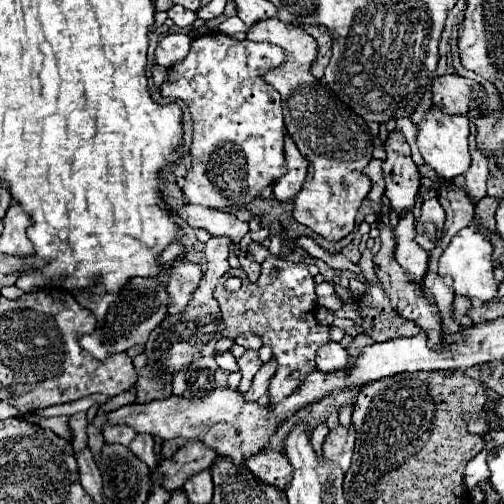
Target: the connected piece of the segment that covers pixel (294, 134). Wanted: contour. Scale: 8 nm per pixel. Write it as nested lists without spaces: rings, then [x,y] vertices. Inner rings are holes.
[[[270,17],[248,27],[246,39],[274,43],[286,53],[282,67],[266,71],[262,79],[282,95],[286,131],[308,161],[308,175],[294,203],[294,219],[328,241],[340,241],[352,233],[354,217],[372,187],[370,179],[362,173],[370,163],[374,149],[370,129],[360,115],[310,75],[310,63],[316,57],[318,45],[304,29]]]

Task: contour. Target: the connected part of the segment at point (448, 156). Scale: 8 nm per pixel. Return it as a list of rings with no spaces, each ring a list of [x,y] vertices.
[[[432,105],[424,119],[418,123],[418,135],[416,143],[424,157],[424,163],[428,163],[440,177],[454,179],[470,167],[470,151],[468,151],[468,135],[470,135],[470,123],[466,115],[448,115],[442,111],[442,107]]]

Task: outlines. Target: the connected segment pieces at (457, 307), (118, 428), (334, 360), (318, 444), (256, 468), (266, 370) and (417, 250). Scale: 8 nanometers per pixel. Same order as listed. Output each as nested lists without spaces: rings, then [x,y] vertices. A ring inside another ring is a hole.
[[[456,297],[454,301],[456,301],[456,303],[454,303],[454,319],[456,319],[460,325],[468,327],[468,325],[470,325],[470,315],[468,315],[468,311],[470,311],[470,307],[472,307],[472,301],[470,301],[470,299],[464,299],[464,297]]]
[[[104,423],[102,427],[102,435],[108,443],[122,443],[122,445],[130,445],[130,441],[134,439],[136,431],[128,425],[110,425],[110,423]]]
[[[328,341],[326,345],[322,345],[316,353],[316,365],[322,371],[338,371],[342,367],[348,367],[350,359],[346,349],[342,349],[338,343]]]
[[[324,423],[316,425],[316,427],[314,427],[314,431],[312,431],[312,445],[314,445],[314,449],[316,449],[318,453],[322,451],[322,443],[324,443],[324,437],[326,437],[326,431],[328,431],[328,427],[326,427]]]
[[[262,449],[254,455],[248,455],[244,463],[254,475],[258,475],[258,479],[264,483],[274,483],[280,489],[284,489],[284,485],[292,479],[292,465],[282,451]]]
[[[274,359],[268,361],[268,363],[264,363],[264,365],[260,367],[260,371],[256,373],[254,381],[252,381],[252,387],[244,393],[246,399],[250,399],[250,401],[258,401],[258,399],[268,391],[268,385],[270,385],[270,379],[274,377],[274,375],[272,375],[274,371],[276,371],[276,363],[274,363]]]
[[[404,211],[400,215],[400,221],[396,225],[396,257],[398,263],[408,271],[416,283],[424,281],[426,269],[428,269],[428,253],[416,243],[416,225],[414,225],[414,215],[412,211]]]

